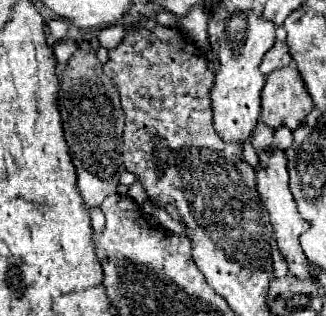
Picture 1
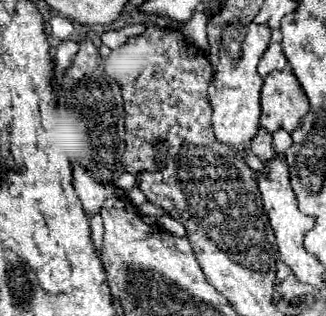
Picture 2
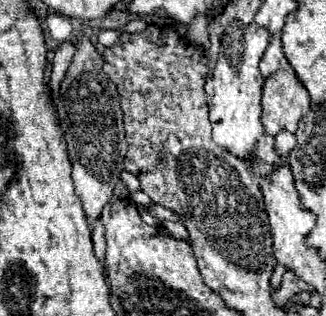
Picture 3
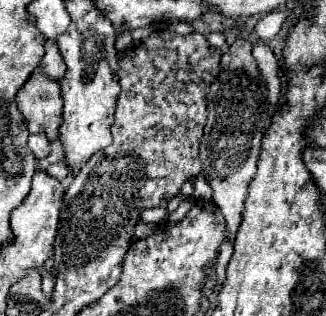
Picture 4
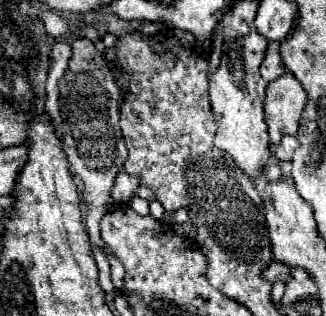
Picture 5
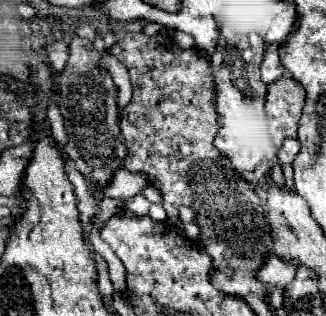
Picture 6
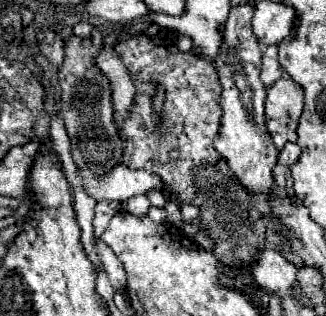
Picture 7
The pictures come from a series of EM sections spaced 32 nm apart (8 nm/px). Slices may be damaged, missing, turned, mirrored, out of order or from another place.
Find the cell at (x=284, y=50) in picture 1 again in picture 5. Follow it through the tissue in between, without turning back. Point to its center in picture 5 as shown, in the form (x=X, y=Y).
(x=273, y=69)

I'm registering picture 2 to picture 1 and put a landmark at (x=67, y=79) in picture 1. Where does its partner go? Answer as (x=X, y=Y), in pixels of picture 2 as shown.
(x=69, y=79)

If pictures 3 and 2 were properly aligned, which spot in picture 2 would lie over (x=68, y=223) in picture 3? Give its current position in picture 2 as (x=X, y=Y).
(x=68, y=222)

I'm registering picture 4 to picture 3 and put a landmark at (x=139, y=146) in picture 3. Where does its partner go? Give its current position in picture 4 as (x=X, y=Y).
(x=187, y=145)

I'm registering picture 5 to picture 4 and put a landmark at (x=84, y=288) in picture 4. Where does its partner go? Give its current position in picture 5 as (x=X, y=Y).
(x=241, y=288)

